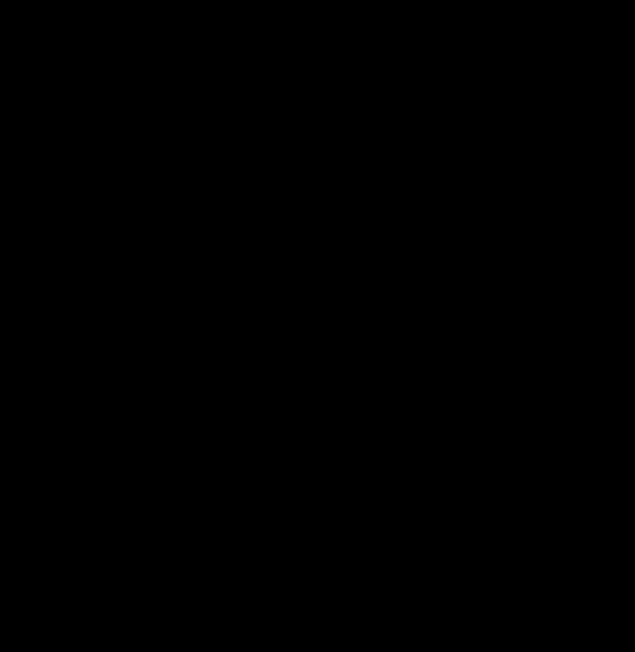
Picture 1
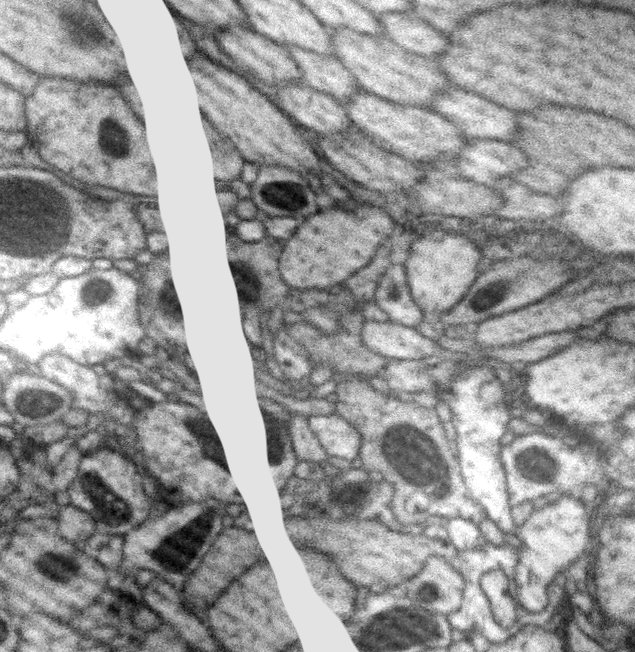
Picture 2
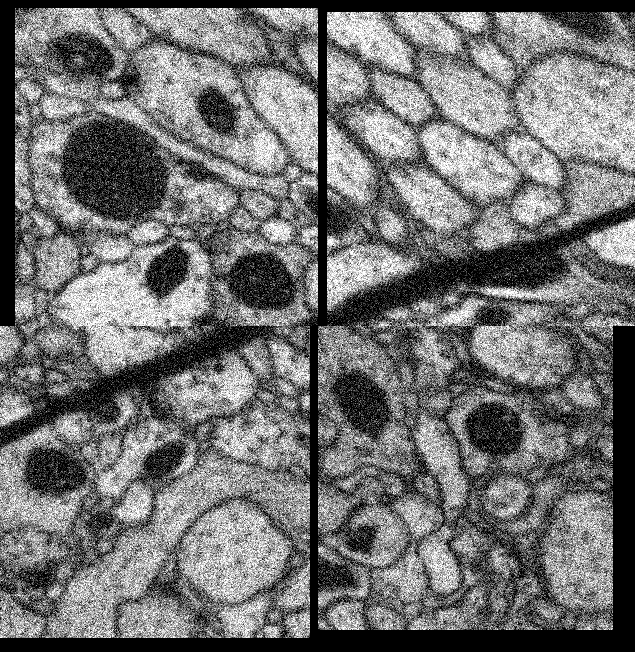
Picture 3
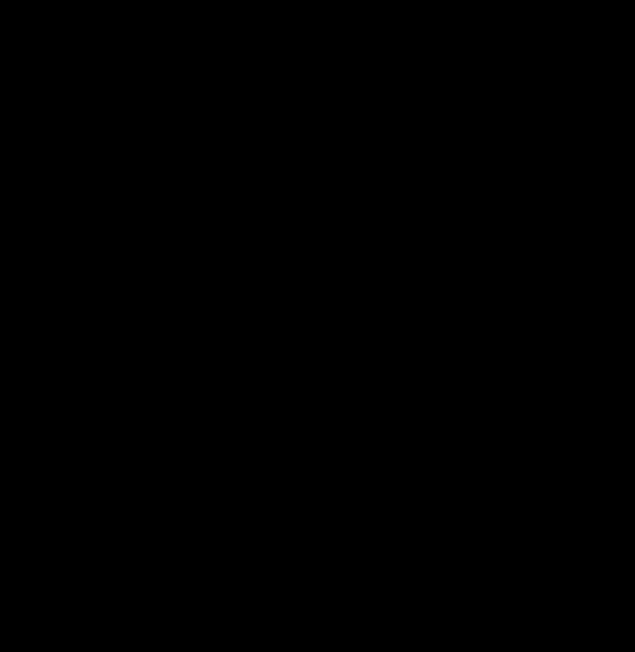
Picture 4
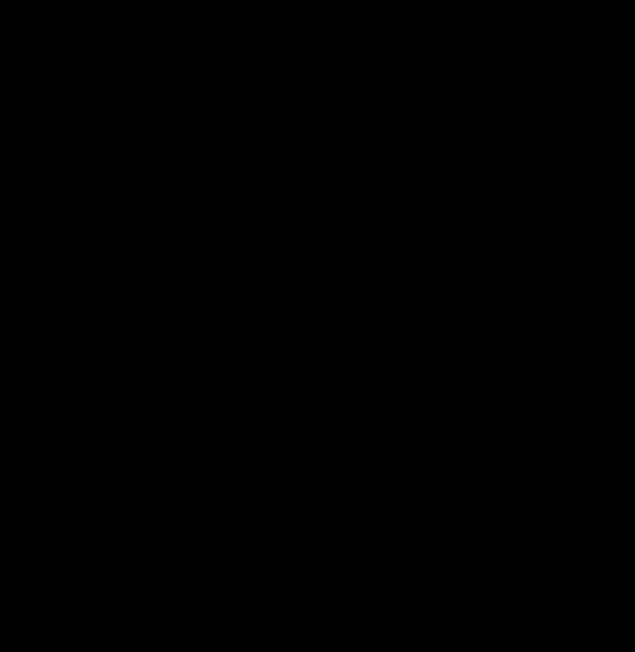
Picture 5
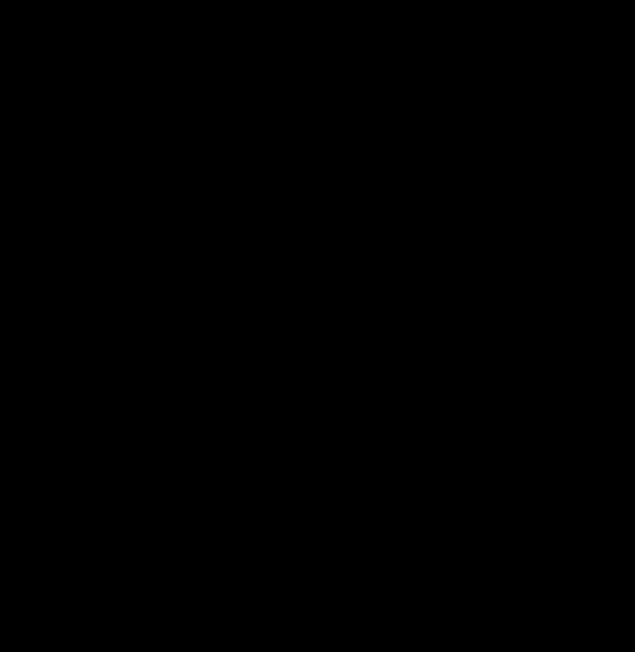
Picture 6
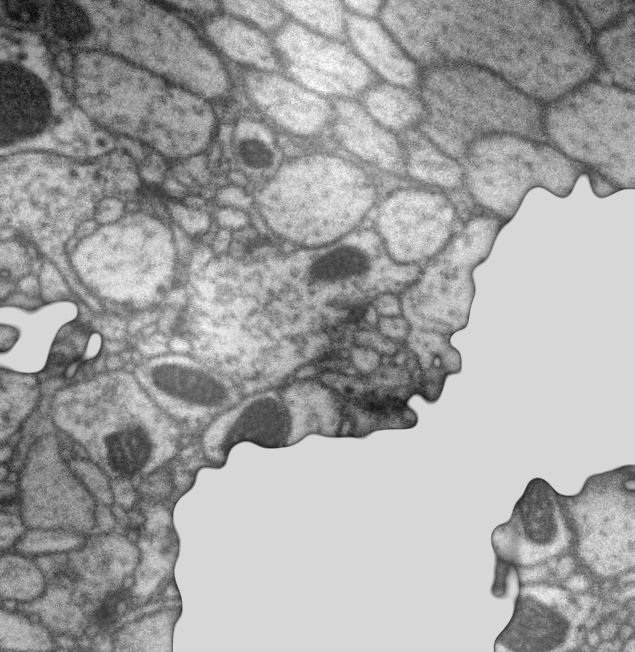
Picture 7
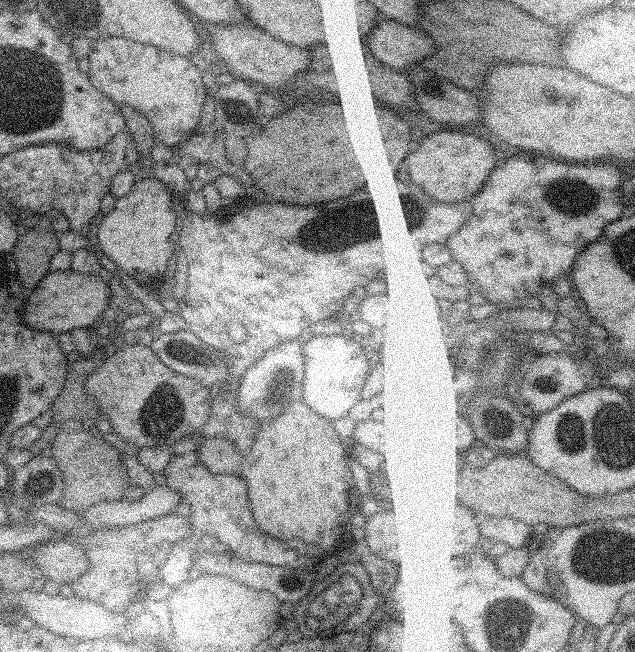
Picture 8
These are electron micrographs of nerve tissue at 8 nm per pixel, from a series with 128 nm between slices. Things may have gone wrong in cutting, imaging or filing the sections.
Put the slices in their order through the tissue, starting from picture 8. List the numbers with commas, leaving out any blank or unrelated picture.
8, 7, 2, 3

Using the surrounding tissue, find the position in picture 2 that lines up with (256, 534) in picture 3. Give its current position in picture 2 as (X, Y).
(276, 609)

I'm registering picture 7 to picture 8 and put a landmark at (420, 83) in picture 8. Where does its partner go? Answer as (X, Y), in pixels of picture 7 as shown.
(392, 135)

